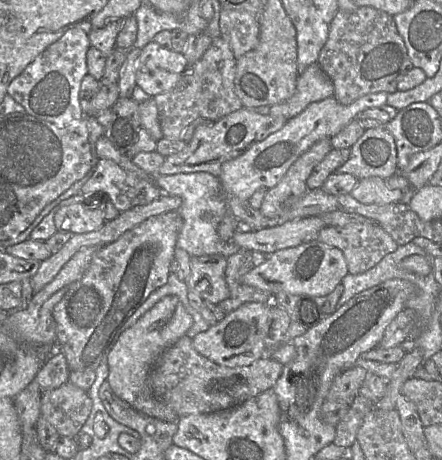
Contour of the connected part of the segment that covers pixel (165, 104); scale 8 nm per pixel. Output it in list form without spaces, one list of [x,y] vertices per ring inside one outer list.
[[[219,36],[212,39],[210,47],[202,57],[188,65],[175,89],[152,97],[158,109],[164,138],[177,140],[194,121],[216,121],[242,108],[234,88],[236,60],[224,38]]]

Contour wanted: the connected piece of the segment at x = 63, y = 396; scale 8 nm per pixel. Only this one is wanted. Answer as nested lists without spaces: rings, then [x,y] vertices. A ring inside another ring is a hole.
[[[67,381],[60,387],[42,393],[40,416],[54,426],[60,436],[76,438],[88,419],[92,409],[92,400],[87,391]]]

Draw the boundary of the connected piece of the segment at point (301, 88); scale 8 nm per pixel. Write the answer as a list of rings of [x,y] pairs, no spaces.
[[[317,62],[310,64],[297,78],[293,95],[270,108],[270,115],[287,120],[300,114],[309,104],[334,96],[334,86]]]

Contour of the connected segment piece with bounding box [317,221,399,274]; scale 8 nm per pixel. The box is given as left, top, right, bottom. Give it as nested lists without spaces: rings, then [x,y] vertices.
[[[373,221],[345,226],[326,225],[320,230],[317,240],[343,252],[350,274],[366,272],[399,246],[390,234]]]

